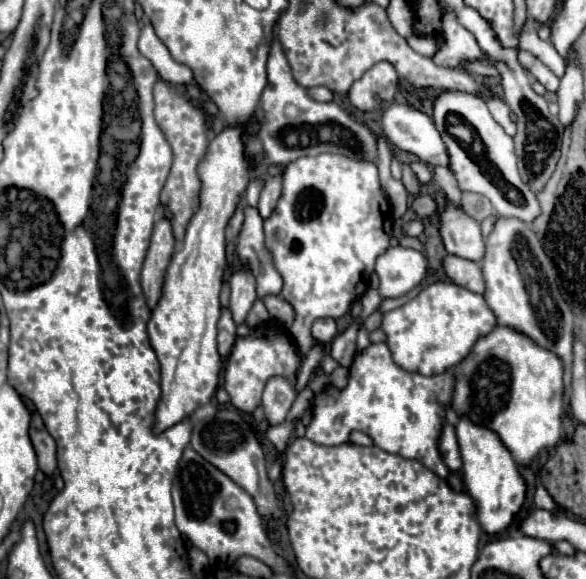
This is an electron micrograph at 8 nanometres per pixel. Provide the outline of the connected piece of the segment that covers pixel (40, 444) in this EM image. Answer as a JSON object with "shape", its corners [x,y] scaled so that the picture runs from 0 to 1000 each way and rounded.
{"shape":[[[51,743],[51,760],[65,788],[65,805],[78,822],[96,812],[96,767],[78,743]]]}

